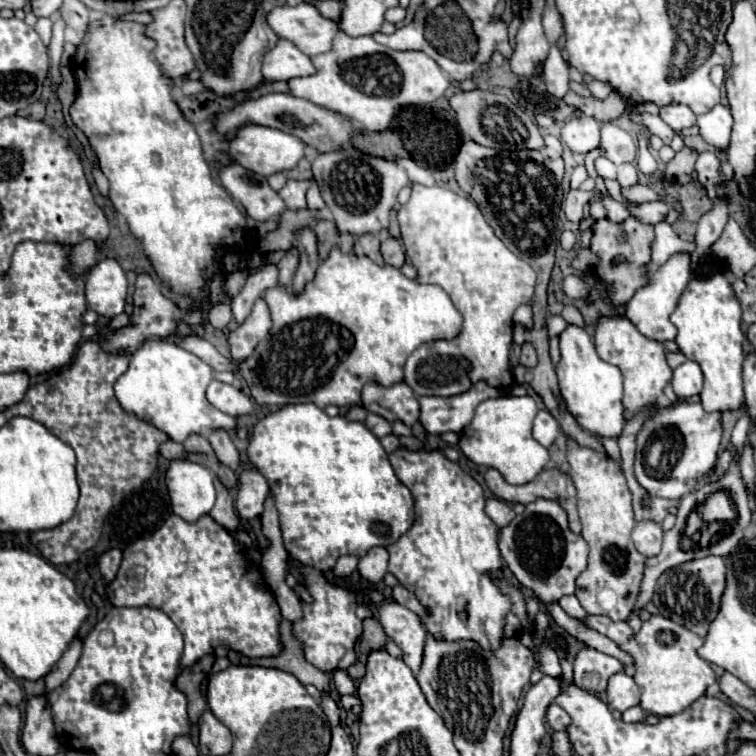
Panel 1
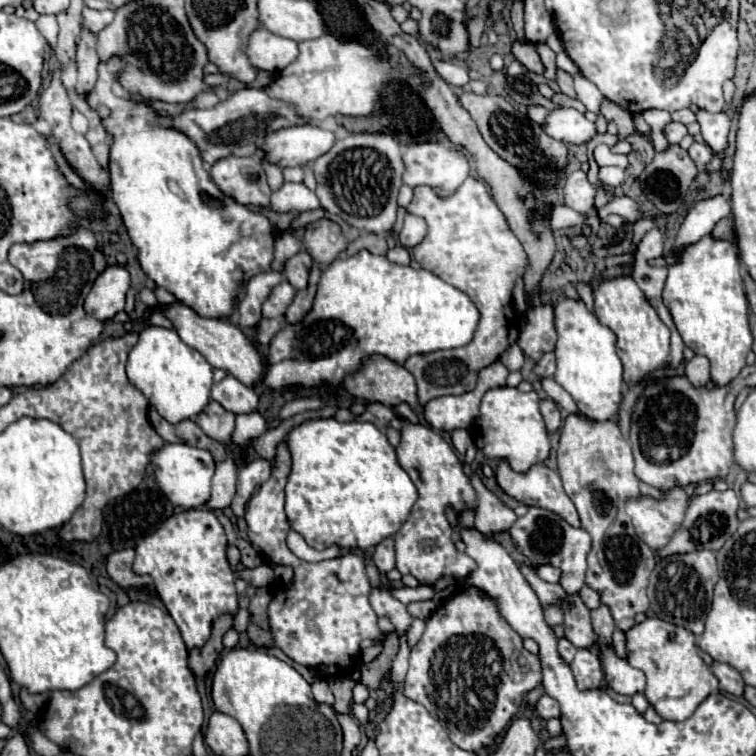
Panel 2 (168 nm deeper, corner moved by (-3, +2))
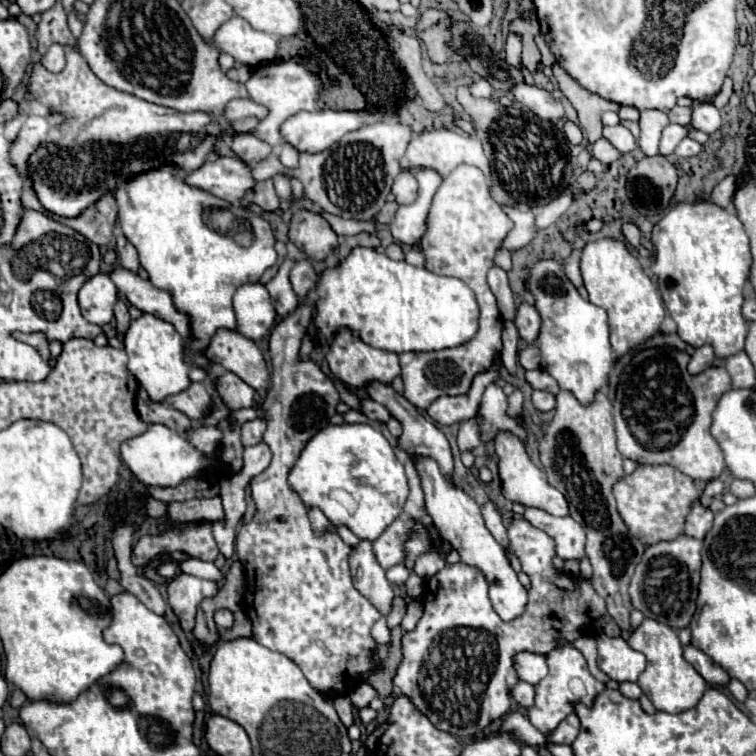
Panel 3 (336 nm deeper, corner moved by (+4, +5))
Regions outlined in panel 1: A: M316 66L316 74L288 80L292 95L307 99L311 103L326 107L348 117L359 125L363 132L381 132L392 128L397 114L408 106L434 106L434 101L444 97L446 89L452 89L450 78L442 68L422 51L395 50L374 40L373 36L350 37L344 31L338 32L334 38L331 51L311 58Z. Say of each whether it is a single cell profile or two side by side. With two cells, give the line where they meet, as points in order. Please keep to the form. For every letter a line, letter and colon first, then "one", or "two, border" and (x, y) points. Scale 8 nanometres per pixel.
A: one

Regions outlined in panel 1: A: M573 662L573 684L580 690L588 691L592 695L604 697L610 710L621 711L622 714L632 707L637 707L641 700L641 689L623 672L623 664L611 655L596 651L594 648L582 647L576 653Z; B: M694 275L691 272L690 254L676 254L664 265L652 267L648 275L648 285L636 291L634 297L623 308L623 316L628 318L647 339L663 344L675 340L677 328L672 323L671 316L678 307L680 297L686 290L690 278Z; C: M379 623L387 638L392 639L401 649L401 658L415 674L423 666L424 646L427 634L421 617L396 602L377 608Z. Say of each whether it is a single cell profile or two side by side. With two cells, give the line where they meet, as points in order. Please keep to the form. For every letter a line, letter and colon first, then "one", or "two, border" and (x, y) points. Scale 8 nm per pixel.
A: two, border (622, 672), (616, 672), (607, 681), (605, 695)
B: one
C: one

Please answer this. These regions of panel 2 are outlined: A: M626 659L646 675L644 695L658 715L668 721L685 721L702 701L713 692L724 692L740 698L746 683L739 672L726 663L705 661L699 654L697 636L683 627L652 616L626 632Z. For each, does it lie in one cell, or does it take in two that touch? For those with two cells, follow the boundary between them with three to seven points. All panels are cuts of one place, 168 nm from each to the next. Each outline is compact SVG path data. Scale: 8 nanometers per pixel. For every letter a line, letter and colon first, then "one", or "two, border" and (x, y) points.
A: two, border (708, 663), (708, 669), (718, 682), (720, 691)

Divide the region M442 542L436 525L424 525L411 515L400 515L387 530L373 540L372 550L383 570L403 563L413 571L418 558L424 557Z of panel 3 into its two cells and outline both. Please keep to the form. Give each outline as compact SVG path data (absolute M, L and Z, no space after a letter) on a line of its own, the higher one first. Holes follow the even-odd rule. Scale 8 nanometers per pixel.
M400 515L381 536L371 543L376 561L383 570L403 563L405 539L414 527L414 523L415 519L411 518L411 515Z
M415 519L414 527L411 528L404 543L404 566L413 571L418 558L424 557L424 554L428 554L435 547L438 548L441 542L441 535L435 524L424 525Z

